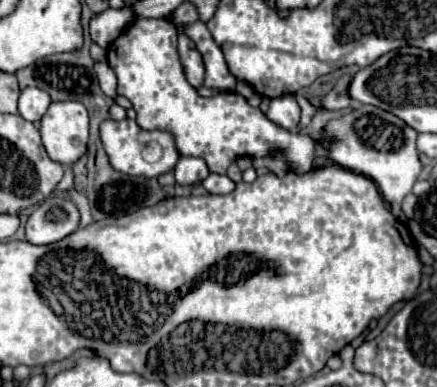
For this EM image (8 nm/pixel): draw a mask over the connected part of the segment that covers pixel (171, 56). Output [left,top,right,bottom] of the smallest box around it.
[108,19,324,175]

